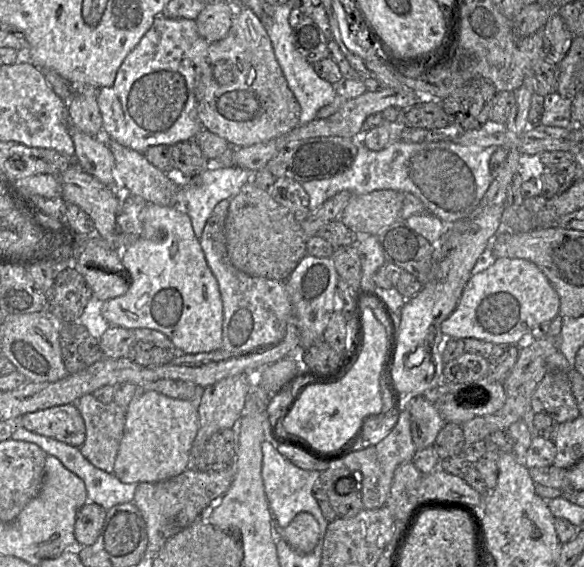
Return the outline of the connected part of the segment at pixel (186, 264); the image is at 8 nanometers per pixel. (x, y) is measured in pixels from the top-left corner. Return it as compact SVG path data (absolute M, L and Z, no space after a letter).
M146 203L140 214L142 232L139 238L121 252L124 271L130 279L128 291L104 301L101 314L111 326L126 329L147 328L166 335L175 349L183 354L198 354L221 349L223 303L218 282L209 268L200 240L195 236L190 217L180 206Z

